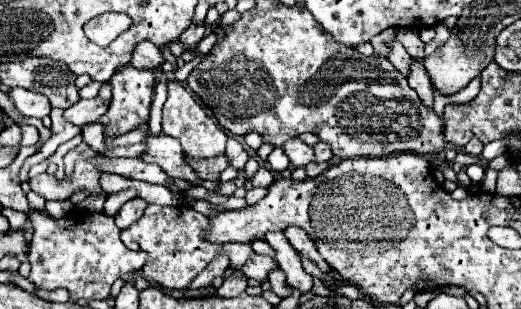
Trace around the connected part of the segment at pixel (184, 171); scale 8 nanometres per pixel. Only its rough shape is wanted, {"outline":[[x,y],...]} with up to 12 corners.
{"outline":[[147,144],[141,160],[159,164],[169,176],[197,186],[201,178],[173,144]]}

